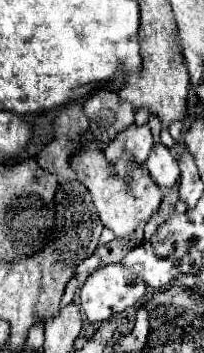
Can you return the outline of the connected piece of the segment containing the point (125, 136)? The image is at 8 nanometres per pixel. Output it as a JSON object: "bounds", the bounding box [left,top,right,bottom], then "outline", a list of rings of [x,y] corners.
{"bounds":[105,125,153,165],"outline":[[[131,125],[117,135],[115,141],[105,149],[105,159],[109,165],[115,165],[121,157],[131,157],[135,165],[143,165],[153,149],[153,137],[149,125]]]}

